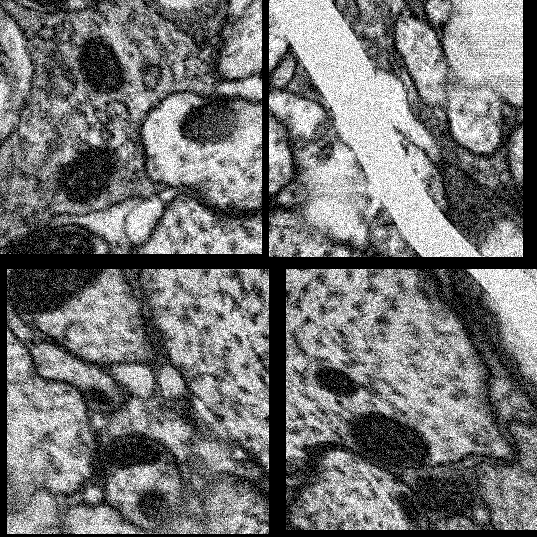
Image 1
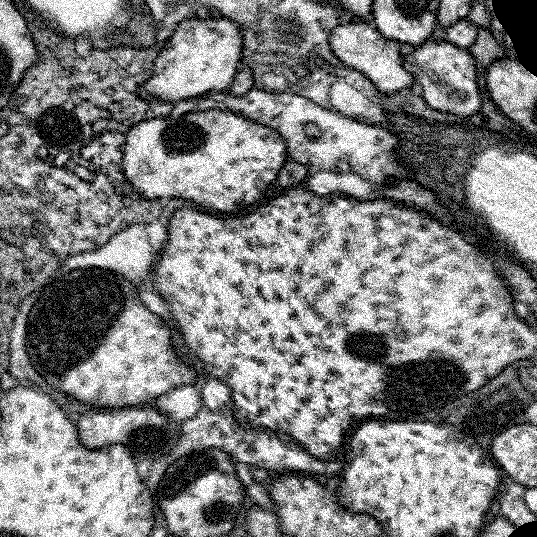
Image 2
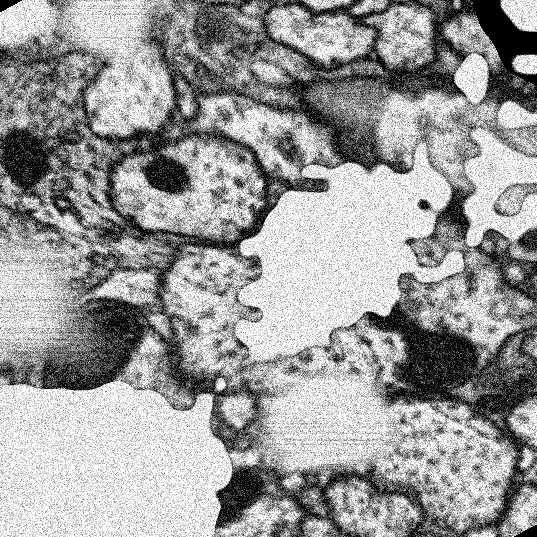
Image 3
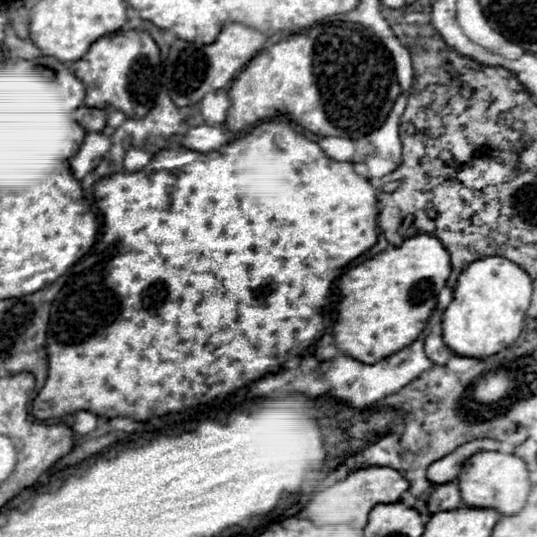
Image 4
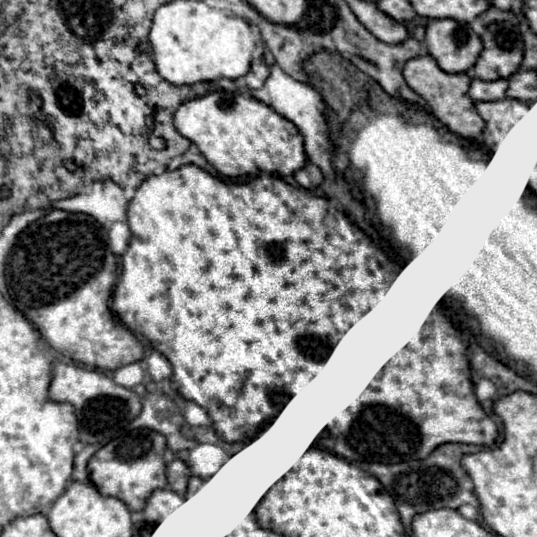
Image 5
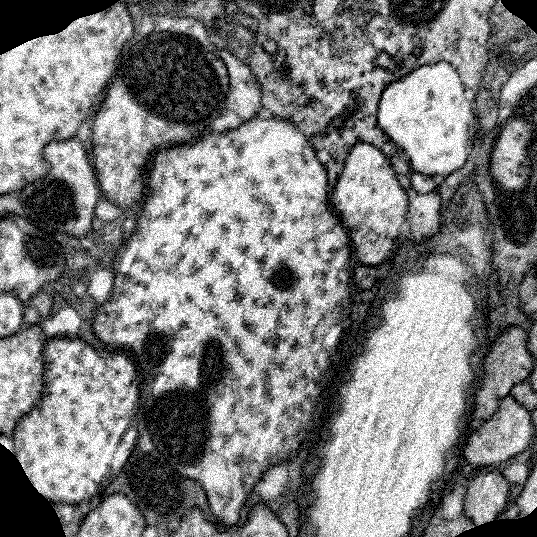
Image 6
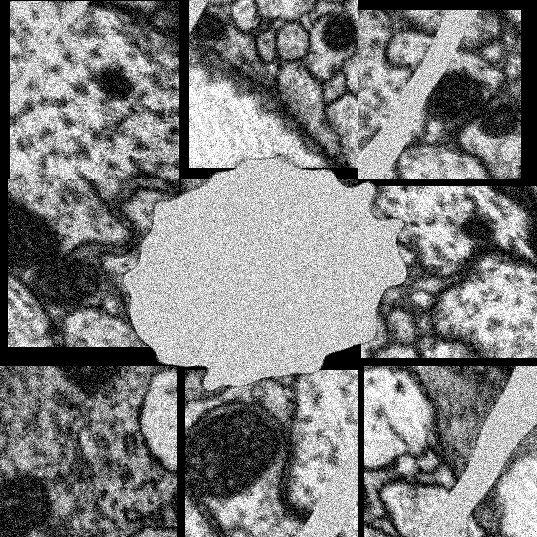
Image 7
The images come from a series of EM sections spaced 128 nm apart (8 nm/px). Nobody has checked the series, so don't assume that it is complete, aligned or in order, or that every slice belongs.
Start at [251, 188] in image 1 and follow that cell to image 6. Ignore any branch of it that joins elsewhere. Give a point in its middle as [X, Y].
[369, 198]

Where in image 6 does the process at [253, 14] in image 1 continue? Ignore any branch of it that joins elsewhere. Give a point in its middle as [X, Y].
[424, 113]

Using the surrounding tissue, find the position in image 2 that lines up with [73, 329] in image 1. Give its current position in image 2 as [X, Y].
[109, 372]

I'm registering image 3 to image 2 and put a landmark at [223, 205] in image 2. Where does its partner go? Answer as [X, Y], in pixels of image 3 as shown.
[231, 238]

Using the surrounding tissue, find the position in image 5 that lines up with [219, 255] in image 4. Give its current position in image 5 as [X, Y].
[260, 308]

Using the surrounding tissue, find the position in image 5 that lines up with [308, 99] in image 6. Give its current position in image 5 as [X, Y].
[125, 145]

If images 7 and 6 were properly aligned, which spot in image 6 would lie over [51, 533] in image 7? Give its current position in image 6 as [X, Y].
[266, 28]

